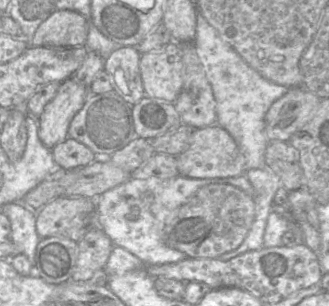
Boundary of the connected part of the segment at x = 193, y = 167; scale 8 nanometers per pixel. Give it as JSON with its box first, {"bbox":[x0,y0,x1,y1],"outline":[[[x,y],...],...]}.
{"bbox":[176,126,246,178],"outline":[[[221,126],[196,128],[188,148],[176,156],[179,176],[189,178],[226,178],[245,174],[246,159],[234,138]]]}

